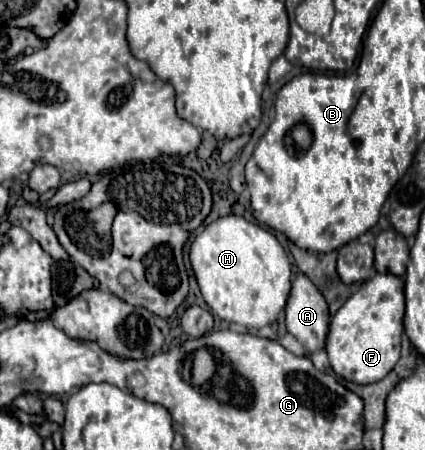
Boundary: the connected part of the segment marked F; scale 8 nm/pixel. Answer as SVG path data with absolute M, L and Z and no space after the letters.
M376 273L332 317L326 351L332 369L354 383L384 379L400 359L404 319L404 281L392 273Z

